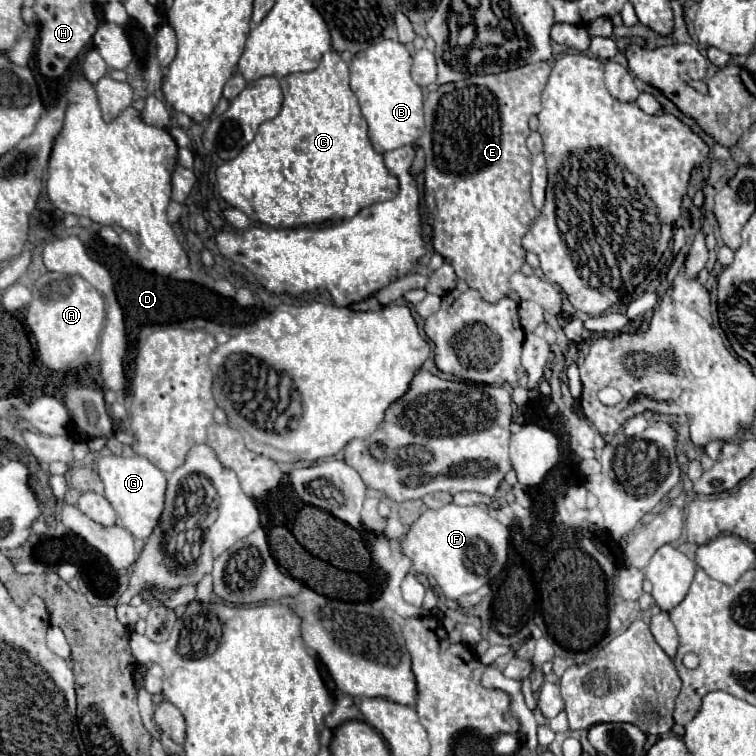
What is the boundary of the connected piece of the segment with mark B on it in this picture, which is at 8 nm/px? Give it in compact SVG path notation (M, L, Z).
M380 41L354 55L350 63L350 87L368 121L368 135L378 153L412 145L424 133L422 89L410 77L412 55L400 41Z

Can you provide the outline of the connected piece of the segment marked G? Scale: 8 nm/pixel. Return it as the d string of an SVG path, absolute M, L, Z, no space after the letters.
M102 455L98 459L98 475L104 483L104 497L118 515L118 523L136 539L146 541L158 525L166 501L166 475L140 455Z

